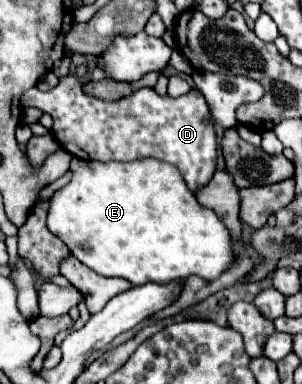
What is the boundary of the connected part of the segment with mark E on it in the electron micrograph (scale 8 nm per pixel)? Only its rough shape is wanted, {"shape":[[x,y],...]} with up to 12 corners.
{"shape":[[73,159],[47,227],[133,285],[233,261],[219,217],[157,159]]}

